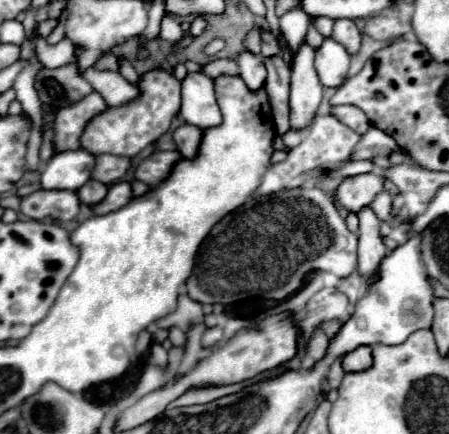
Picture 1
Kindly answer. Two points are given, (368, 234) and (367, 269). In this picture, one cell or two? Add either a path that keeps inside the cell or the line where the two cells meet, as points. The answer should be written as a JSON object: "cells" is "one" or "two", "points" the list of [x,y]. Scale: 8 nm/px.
{"cells":"one","points":[[366,252]]}

